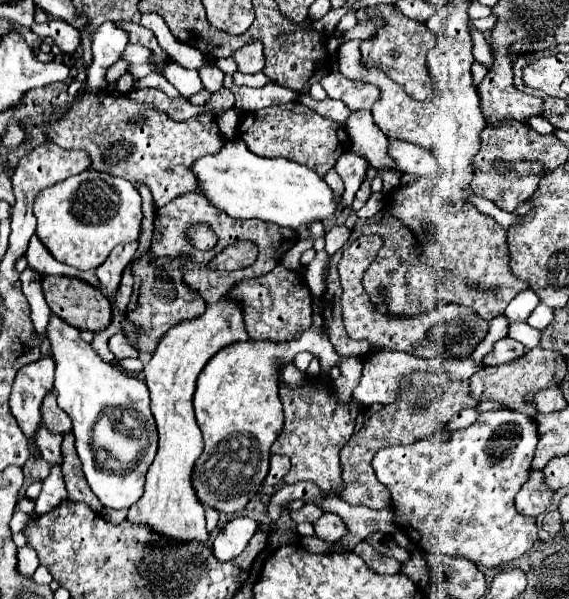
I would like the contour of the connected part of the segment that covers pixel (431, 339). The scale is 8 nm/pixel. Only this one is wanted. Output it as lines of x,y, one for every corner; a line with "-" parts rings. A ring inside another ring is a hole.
363,235
353,241
339,259
339,279
341,279
341,309
343,309
343,325
351,339
369,339
371,353
375,351
405,351
409,355
417,355
423,359
435,359
441,351
451,353
453,357
469,357
473,349
485,339
489,323
481,319
475,311
465,305
447,305
441,303
433,311
419,315
417,319
389,317
383,313
375,313
369,297
361,285
361,277
367,267
373,263
381,249
381,237

